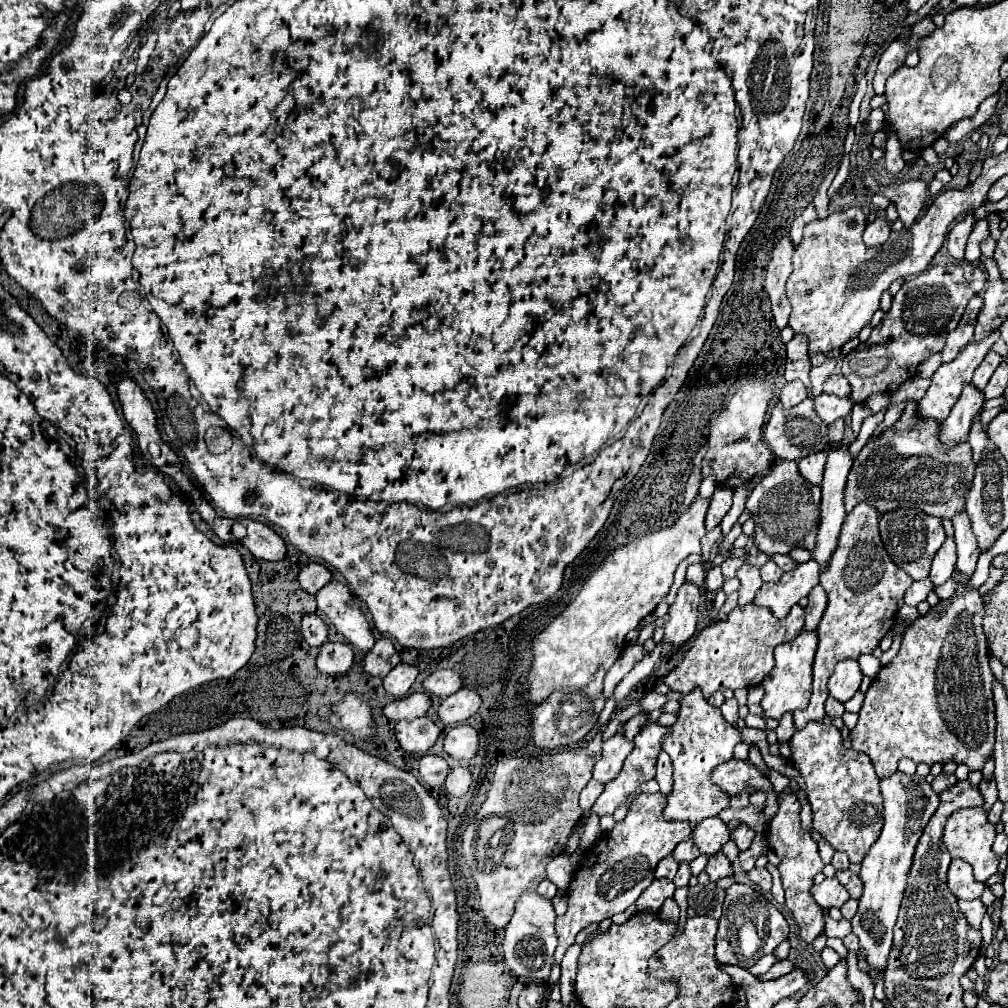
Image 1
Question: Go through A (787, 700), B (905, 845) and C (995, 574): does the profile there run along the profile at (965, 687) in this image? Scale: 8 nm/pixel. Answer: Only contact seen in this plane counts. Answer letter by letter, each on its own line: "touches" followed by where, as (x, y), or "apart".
A: apart
B: touches (889, 775)
C: touches (979, 594)

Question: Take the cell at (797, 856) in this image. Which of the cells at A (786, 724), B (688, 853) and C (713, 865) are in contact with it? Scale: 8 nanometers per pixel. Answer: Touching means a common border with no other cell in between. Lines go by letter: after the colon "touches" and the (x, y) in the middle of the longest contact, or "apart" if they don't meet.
A: apart
B: apart
C: apart

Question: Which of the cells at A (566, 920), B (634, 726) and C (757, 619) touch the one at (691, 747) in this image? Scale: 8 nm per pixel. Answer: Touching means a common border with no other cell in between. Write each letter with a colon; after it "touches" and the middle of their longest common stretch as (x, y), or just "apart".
A: touches (671, 820)
B: apart
C: touches (699, 688)

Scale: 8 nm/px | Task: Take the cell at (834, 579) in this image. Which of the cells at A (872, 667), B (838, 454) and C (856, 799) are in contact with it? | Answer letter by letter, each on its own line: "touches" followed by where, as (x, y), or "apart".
A: touches (862, 654)
B: touches (836, 542)
C: touches (807, 722)

